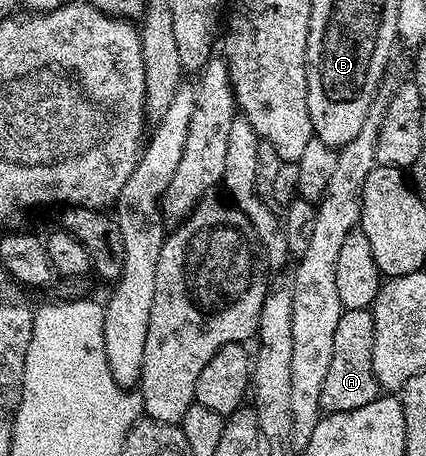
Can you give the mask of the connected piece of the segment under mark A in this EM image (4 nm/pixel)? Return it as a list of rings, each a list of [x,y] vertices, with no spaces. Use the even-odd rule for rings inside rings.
[[[369,309],[341,311],[338,326],[334,329],[334,354],[330,358],[330,370],[326,370],[326,382],[322,382],[320,407],[325,413],[358,410],[366,402],[374,402],[381,395],[376,381],[372,355],[374,354],[374,318]]]

